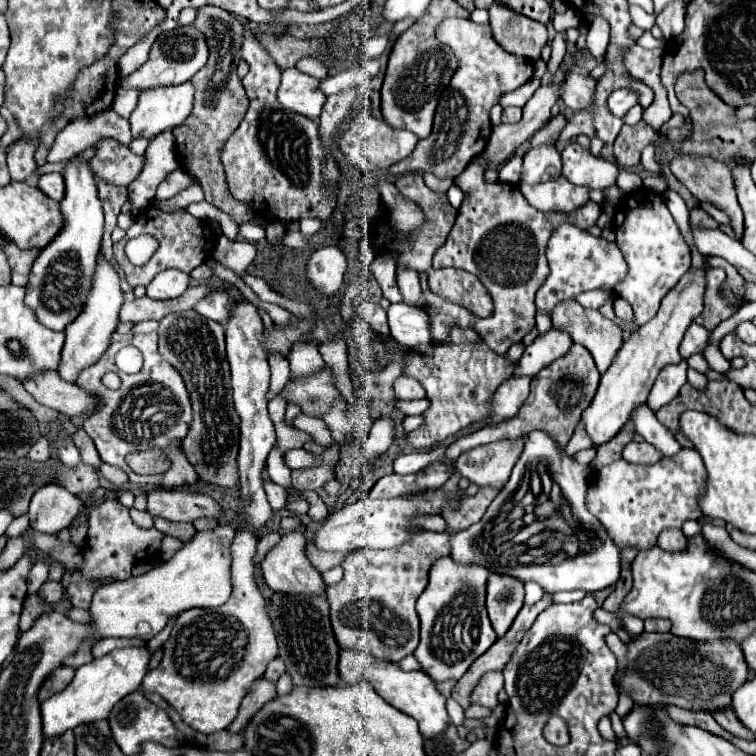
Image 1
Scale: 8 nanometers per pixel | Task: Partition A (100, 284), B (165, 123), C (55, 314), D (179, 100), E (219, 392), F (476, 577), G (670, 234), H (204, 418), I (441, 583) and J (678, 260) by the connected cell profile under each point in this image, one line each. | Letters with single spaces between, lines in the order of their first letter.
A
B D
C
E H
F I
G J

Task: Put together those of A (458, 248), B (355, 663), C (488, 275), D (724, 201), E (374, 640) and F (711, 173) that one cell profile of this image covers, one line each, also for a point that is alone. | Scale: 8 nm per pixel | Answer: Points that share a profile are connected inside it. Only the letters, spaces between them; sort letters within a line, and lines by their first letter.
A C
B
D F
E

